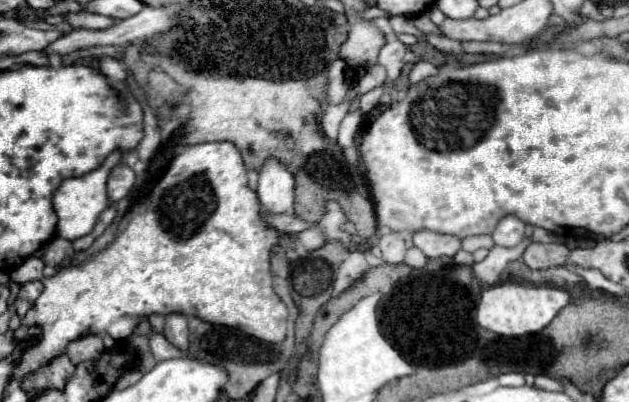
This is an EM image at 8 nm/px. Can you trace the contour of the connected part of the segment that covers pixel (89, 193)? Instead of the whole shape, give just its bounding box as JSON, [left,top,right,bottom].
[52,149,122,241]

